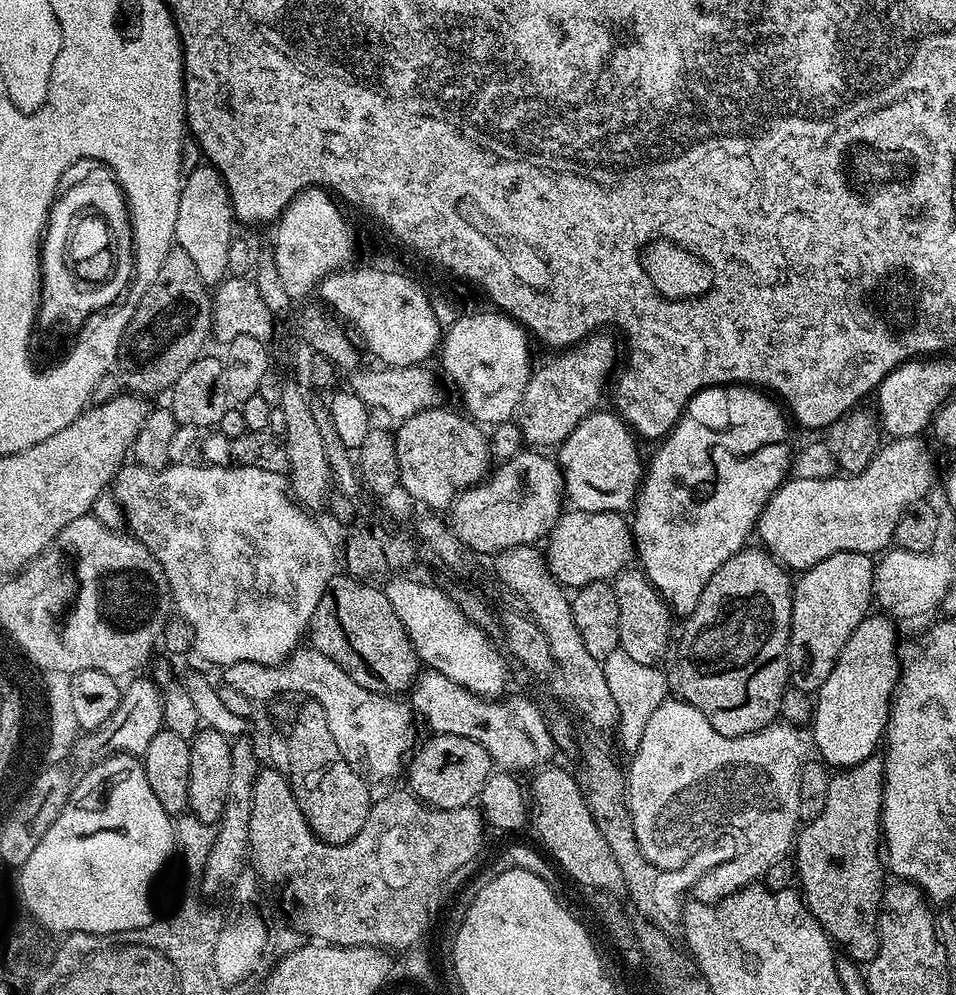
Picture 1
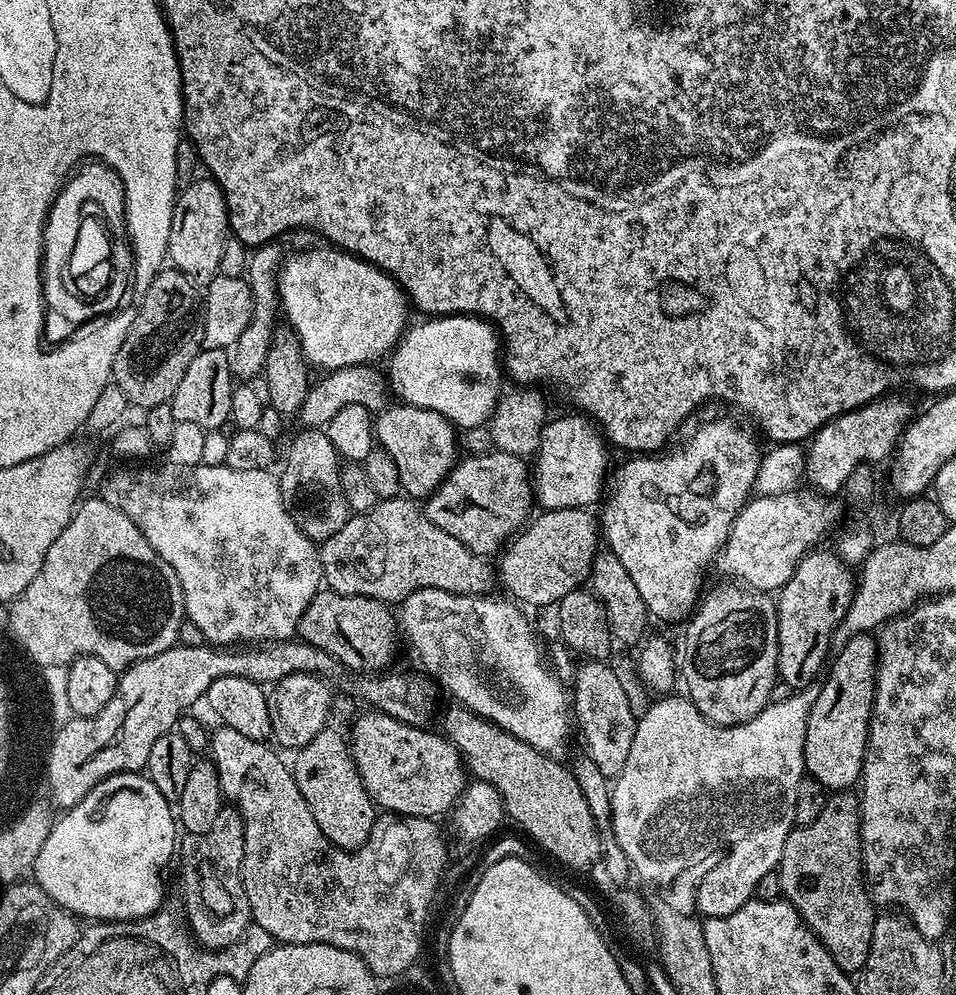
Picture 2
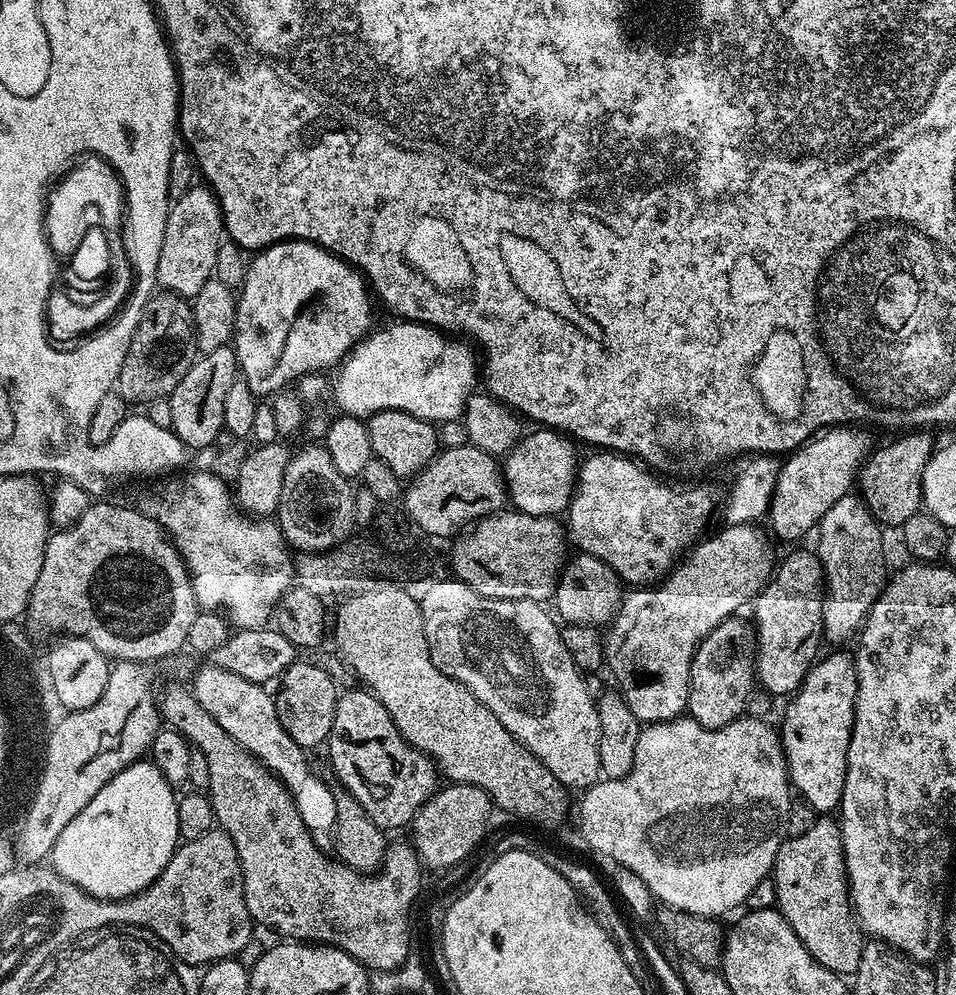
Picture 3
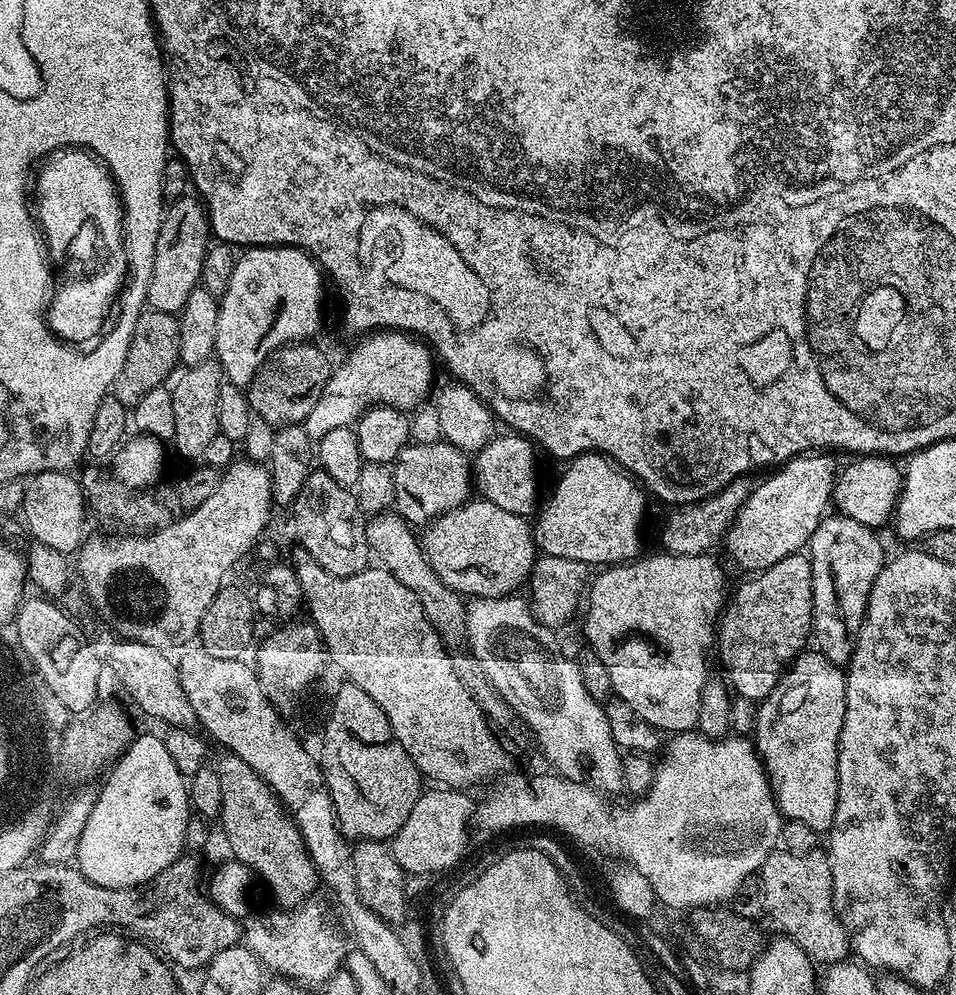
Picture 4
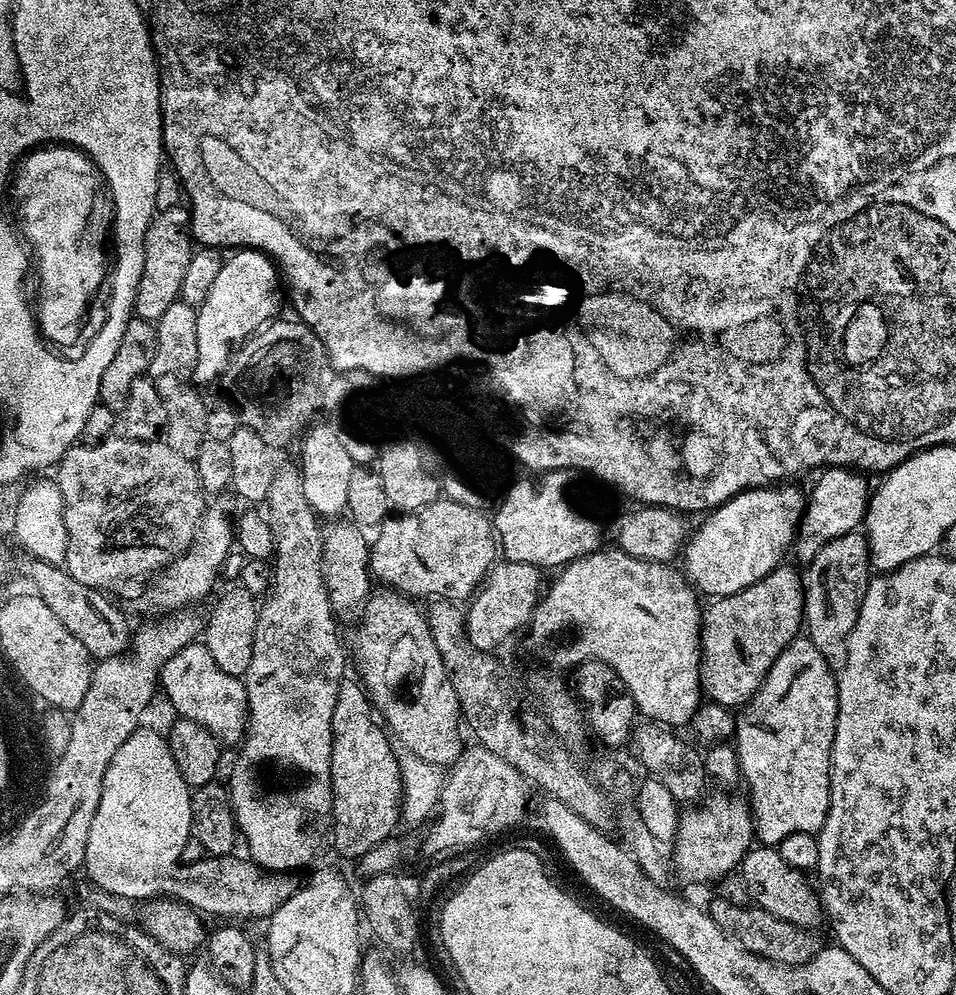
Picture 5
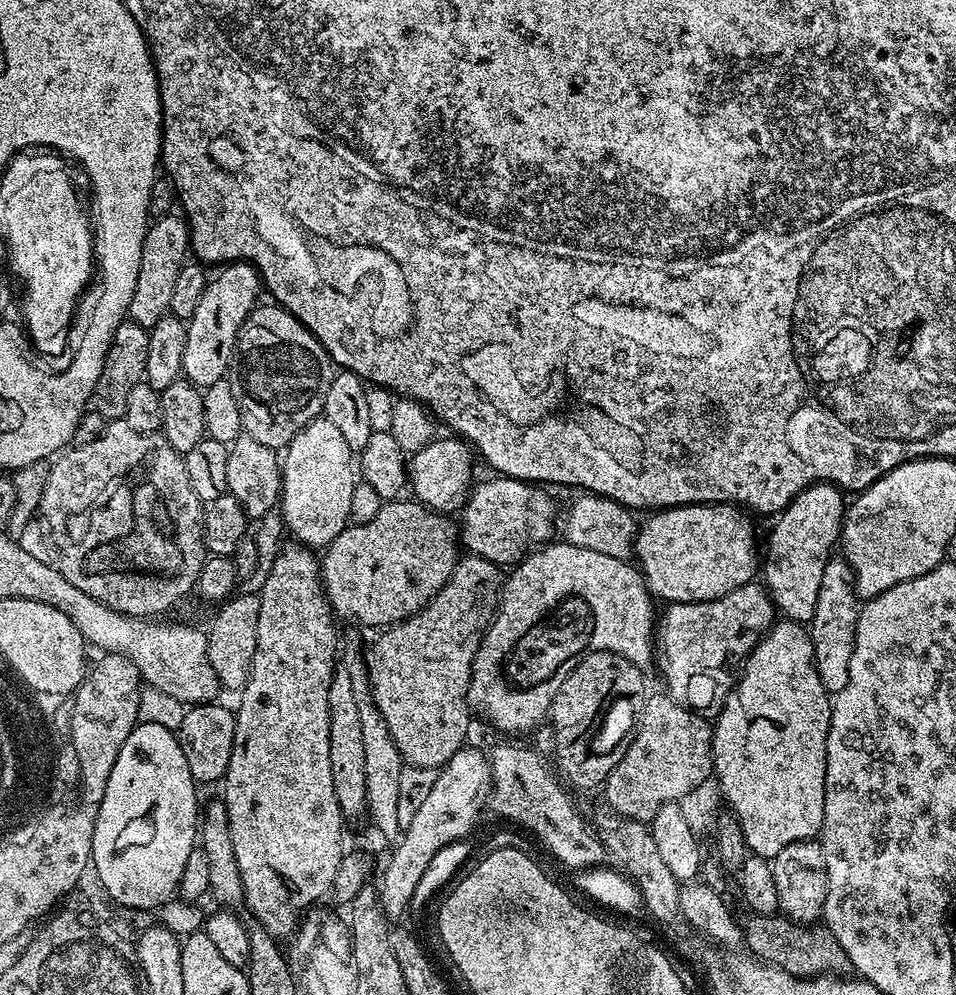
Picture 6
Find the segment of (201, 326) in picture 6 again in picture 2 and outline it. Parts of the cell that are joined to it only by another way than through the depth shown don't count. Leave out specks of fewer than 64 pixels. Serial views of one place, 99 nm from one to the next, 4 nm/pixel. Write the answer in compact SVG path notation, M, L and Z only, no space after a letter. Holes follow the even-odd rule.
M335 246L312 248L309 252L300 252L283 261L278 273L278 304L284 307L287 327L295 332L304 358L313 369L331 370L349 368L355 364L371 365L372 360L387 357L400 342L409 327L409 301L403 288L392 279L389 273L377 268L351 252Z

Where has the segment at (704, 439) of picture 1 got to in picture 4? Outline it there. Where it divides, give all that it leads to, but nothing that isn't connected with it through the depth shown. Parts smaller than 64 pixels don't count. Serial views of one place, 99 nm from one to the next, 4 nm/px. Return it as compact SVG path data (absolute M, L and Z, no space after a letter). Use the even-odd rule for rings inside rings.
M583 452L581 456L567 461L565 468L568 469L557 478L548 501L546 496L539 505L538 515L534 520L537 549L546 556L574 558L574 562L582 562L589 566L611 566L637 559L642 552L640 527L644 524L645 489L623 468L598 452Z

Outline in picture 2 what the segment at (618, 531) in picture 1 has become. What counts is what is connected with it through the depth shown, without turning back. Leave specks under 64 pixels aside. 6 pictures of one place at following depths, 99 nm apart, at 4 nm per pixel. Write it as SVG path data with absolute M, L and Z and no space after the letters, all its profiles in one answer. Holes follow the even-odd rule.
M554 508L541 511L531 522L524 525L504 545L499 553L498 580L509 597L521 605L549 604L555 606L566 594L581 587L592 575L592 564L596 561L596 554L602 544L602 533L598 527L595 515L591 516L588 508Z

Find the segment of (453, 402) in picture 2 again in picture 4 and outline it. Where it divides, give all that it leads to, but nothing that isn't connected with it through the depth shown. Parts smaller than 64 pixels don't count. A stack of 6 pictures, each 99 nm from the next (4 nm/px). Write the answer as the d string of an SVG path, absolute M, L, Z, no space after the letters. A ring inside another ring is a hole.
M376 330L365 335L348 352L348 357L333 367L314 410L306 414L304 429L313 442L330 430L347 428L373 406L409 410L428 396L432 384L433 353L423 340L407 333Z

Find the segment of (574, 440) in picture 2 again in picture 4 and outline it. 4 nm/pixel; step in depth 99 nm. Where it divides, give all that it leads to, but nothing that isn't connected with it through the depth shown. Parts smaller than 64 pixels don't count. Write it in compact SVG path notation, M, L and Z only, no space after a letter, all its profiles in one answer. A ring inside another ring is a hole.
M493 435L484 449L475 453L474 484L479 495L494 502L494 506L502 506L502 510L510 510L510 514L528 518L537 511L541 499L540 468L536 465L538 449L527 436L507 435Z

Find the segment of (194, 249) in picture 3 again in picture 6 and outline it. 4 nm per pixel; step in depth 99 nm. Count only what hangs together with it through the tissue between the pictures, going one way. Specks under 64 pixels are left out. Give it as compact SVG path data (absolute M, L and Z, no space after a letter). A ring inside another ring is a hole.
M173 214L153 219L142 242L142 262L138 270L138 286L128 310L127 319L151 330L164 316L169 315L170 297L174 294L174 282L190 252L190 229L183 215Z

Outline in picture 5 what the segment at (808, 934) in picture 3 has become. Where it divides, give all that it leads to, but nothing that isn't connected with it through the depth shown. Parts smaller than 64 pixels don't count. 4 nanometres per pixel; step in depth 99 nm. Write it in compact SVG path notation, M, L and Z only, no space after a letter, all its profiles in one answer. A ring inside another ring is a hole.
M756 846L744 856L740 877L749 892L751 901L768 913L794 924L798 928L815 929L823 921L823 905L819 893L804 878L801 869L789 866L774 846Z

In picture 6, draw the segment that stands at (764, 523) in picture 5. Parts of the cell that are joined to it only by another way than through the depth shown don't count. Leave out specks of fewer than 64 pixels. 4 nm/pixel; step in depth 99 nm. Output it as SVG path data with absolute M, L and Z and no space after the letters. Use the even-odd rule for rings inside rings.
M681 504L678 508L665 508L649 515L652 517L639 525L634 545L638 569L649 593L657 601L697 604L722 598L722 594L730 594L730 590L738 590L738 586L753 583L755 576L752 575L758 572L756 536L751 522L740 512L743 511L734 504Z

